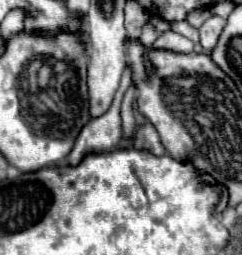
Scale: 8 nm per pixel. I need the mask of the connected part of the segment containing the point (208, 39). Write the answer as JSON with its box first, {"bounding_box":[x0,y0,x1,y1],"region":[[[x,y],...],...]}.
{"bounding_box":[200,16,226,50],"region":[[[210,16],[202,26],[200,26],[200,44],[204,50],[212,50],[220,38],[220,32],[224,30],[226,20],[220,16]]]}

